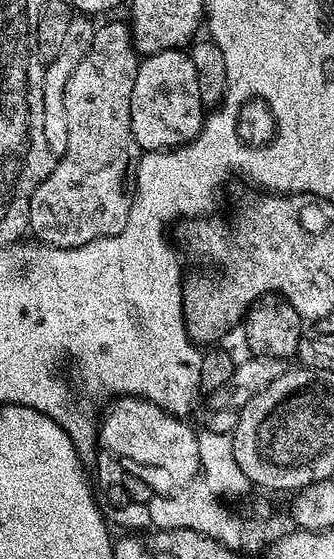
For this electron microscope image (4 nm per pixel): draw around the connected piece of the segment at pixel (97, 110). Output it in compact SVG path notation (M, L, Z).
M99 24L86 57L78 61L78 69L74 69L74 73L70 73L70 81L66 81L66 153L55 160L46 181L42 181L42 185L38 185L30 197L28 231L33 240L47 247L81 247L99 239L114 237L126 229L132 200L129 188L124 188L124 182L127 179L129 182L138 155L138 146L131 132L130 113L137 66L138 53L132 45L129 24Z

